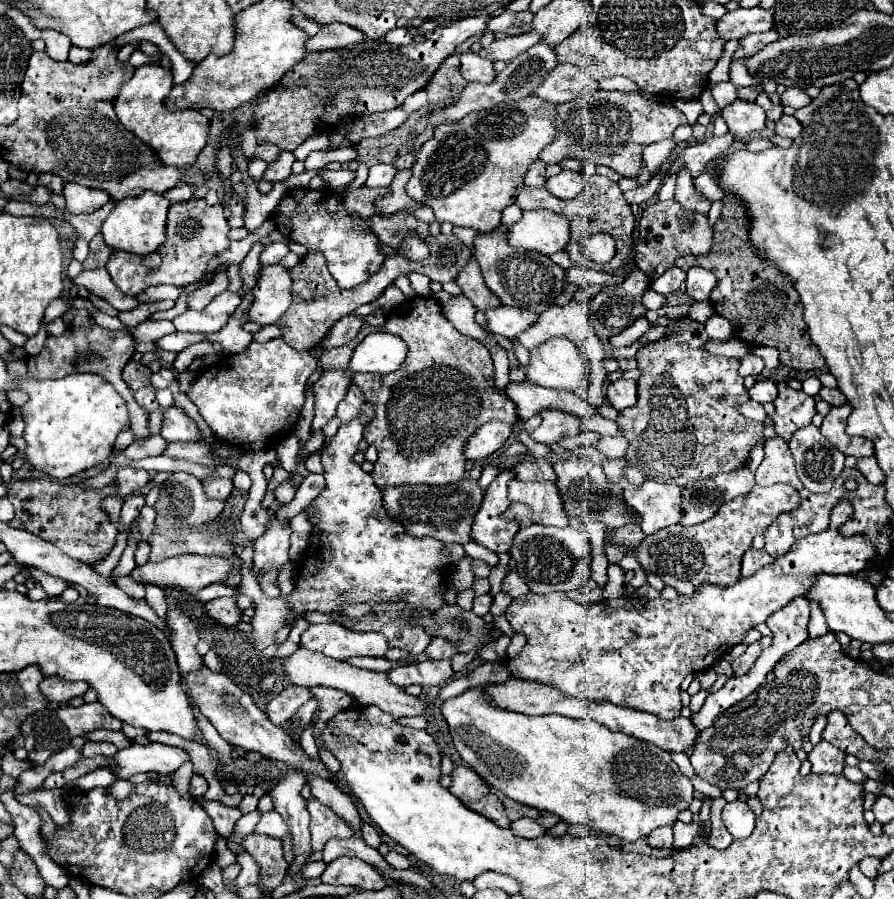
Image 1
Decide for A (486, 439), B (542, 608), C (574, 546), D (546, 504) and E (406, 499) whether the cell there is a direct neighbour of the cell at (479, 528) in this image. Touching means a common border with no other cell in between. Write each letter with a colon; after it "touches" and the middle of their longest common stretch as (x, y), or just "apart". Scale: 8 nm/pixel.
A: apart
B: apart
C: touches (512, 538)
D: touches (507, 490)
E: touches (475, 514)

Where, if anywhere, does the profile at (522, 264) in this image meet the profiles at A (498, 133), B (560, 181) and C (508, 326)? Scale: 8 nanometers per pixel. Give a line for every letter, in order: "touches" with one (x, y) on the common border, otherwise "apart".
A: touches (493, 230)
B: apart
C: touches (521, 308)

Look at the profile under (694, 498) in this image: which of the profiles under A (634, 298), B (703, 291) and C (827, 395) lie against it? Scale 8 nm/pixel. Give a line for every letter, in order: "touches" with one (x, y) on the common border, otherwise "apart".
A: apart
B: apart
C: apart

